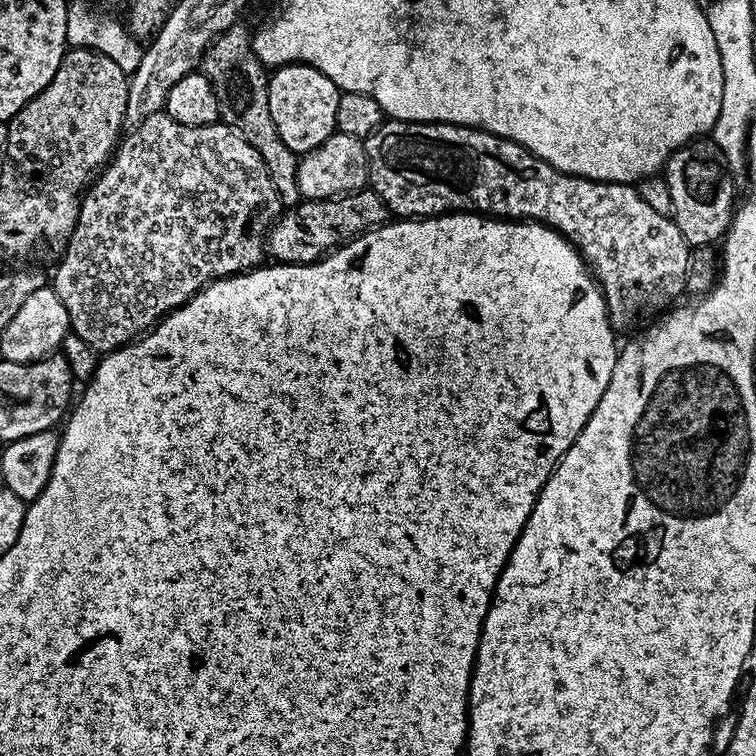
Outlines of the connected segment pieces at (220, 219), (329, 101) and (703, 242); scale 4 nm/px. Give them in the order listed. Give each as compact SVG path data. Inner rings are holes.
M158 111L135 125L129 132L132 133L119 141L118 151L95 177L91 187L83 193L80 215L76 217L76 229L63 249L64 257L56 268L54 281L58 298L62 298L62 306L66 306L71 335L76 335L86 347L93 348L94 351L100 352L99 354L107 354L116 348L131 344L141 334L149 331L157 321L167 316L172 309L183 306L195 292L200 292L213 280L222 280L225 276L236 276L239 272L250 272L253 268L261 267L265 263L270 225L282 215L282 205L274 190L274 182L270 182L270 174L258 150L254 150L254 146L250 146L250 142L246 142L246 138L242 138L242 134L235 132L229 124L217 122L202 126L186 126L182 122L174 122L163 111Z
M284 64L275 69L268 77L268 97L270 118L274 118L278 138L282 138L282 142L286 142L286 146L297 154L322 146L322 142L326 142L326 138L336 131L340 93L326 74L309 64Z
M697 138L672 153L662 169L664 181L674 202L672 211L682 238L692 248L719 245L732 226L732 214L738 207L736 184L722 150L710 138Z

